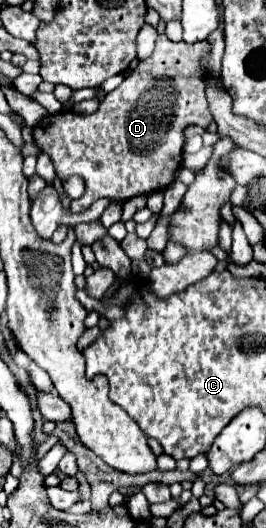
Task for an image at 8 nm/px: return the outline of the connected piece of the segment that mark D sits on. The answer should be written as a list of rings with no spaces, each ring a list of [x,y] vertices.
[[[164,34],[158,36],[156,48],[148,60],[138,62],[136,70],[124,78],[124,82],[108,92],[100,100],[100,108],[94,114],[74,114],[58,112],[50,114],[34,126],[34,142],[46,152],[56,168],[56,174],[66,180],[72,174],[78,174],[86,180],[86,194],[70,202],[72,212],[86,210],[98,198],[110,200],[130,200],[134,196],[148,196],[152,192],[162,192],[174,182],[174,172],[182,166],[184,150],[184,130],[188,126],[206,128],[212,122],[206,100],[206,84],[202,78],[202,68],[198,60],[206,54],[208,42],[172,42]]]

